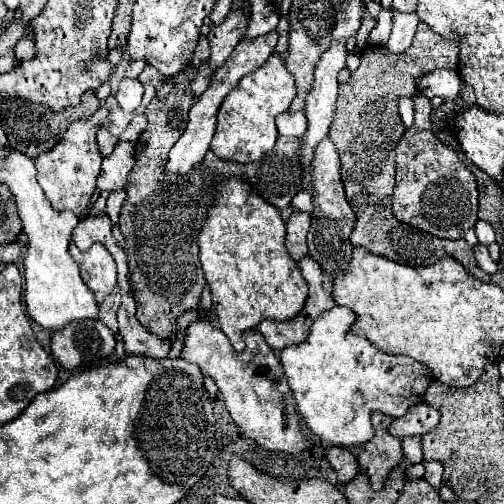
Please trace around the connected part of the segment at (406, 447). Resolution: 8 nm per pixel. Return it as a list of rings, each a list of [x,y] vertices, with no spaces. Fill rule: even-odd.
[[[409,436],[403,440],[403,454],[411,464],[423,462],[421,438],[419,436]]]

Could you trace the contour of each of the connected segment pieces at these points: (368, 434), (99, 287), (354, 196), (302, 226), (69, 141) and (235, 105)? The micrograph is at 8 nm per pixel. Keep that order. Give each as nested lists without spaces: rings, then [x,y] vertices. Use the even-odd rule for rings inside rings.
[[[345,306],[321,314],[305,342],[287,346],[281,352],[281,364],[289,388],[295,394],[297,410],[307,428],[323,442],[333,446],[359,446],[375,436],[371,414],[375,410],[399,418],[411,404],[419,404],[435,374],[429,366],[405,356],[391,356],[375,348],[367,338],[351,334],[353,312]]]
[[[71,244],[69,254],[77,262],[83,282],[95,294],[97,304],[101,304],[117,286],[115,260],[111,258],[111,254],[107,254],[103,244],[93,244],[87,252],[79,252],[79,248]]]
[[[425,22],[419,24],[417,34],[413,38],[413,44],[407,52],[395,54],[385,46],[365,48],[361,52],[359,68],[351,74],[351,78],[345,84],[339,84],[337,114],[335,114],[335,120],[331,124],[329,138],[335,144],[335,150],[337,150],[339,160],[341,160],[341,180],[343,180],[343,186],[345,186],[347,202],[357,216],[357,224],[355,224],[355,230],[351,234],[353,246],[361,246],[369,252],[375,252],[377,256],[383,256],[383,258],[389,258],[393,262],[407,264],[407,266],[429,266],[429,264],[435,264],[437,260],[441,260],[443,256],[451,256],[455,260],[459,260],[467,268],[467,272],[471,272],[471,276],[475,276],[483,282],[489,282],[491,276],[479,268],[479,264],[473,256],[473,248],[463,238],[441,240],[441,238],[435,238],[435,236],[427,236],[425,232],[399,222],[391,214],[391,196],[393,196],[393,184],[395,184],[395,146],[405,132],[405,126],[403,126],[403,122],[399,118],[399,112],[397,112],[397,100],[399,100],[399,96],[407,96],[407,98],[415,96],[419,92],[415,80],[421,78],[423,74],[433,72],[437,68],[457,70],[457,62],[459,62],[459,40],[457,38],[449,40],[449,38],[443,38],[443,36],[435,34]]]
[[[293,212],[287,220],[287,250],[295,262],[307,256],[307,232],[311,218],[305,212]]]
[[[101,106],[97,114],[71,122],[61,142],[57,142],[55,148],[51,148],[49,152],[43,152],[35,158],[37,182],[45,190],[45,196],[49,198],[55,210],[71,210],[77,214],[77,218],[85,218],[89,214],[91,196],[95,192],[95,182],[97,182],[101,160],[103,160],[97,148],[95,134],[97,134],[97,126],[101,124],[101,118],[105,116],[107,116],[107,108]]]
[[[271,54],[267,62],[243,76],[239,84],[227,94],[219,112],[217,112],[217,132],[211,142],[211,152],[225,162],[249,164],[265,156],[277,140],[275,116],[289,110],[291,98],[295,96],[295,82],[281,56]]]

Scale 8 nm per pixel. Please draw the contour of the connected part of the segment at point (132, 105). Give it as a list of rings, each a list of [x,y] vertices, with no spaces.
[[[123,78],[117,90],[117,102],[123,108],[123,112],[133,112],[143,98],[143,84],[139,80],[131,80],[131,78]]]

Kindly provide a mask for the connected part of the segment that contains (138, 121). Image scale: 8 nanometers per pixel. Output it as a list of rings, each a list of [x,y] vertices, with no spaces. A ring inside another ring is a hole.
[[[136,115],[126,130],[120,135],[119,140],[138,140],[147,126],[145,115]]]

